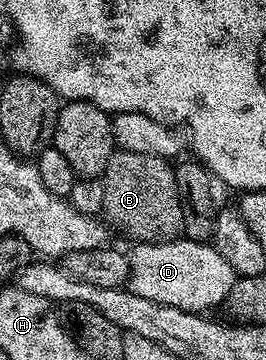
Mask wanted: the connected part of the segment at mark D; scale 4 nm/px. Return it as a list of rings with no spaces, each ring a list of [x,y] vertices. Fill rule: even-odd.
[[[178,239],[176,241],[150,241],[148,243],[137,243],[132,246],[133,253],[129,258],[129,280],[128,288],[135,295],[143,295],[143,299],[151,299],[160,305],[167,307],[179,307],[188,313],[204,314],[205,309],[212,305],[224,306],[226,298],[229,297],[231,287],[236,283],[238,275],[227,259],[214,248],[212,244],[204,241],[191,241]]]

